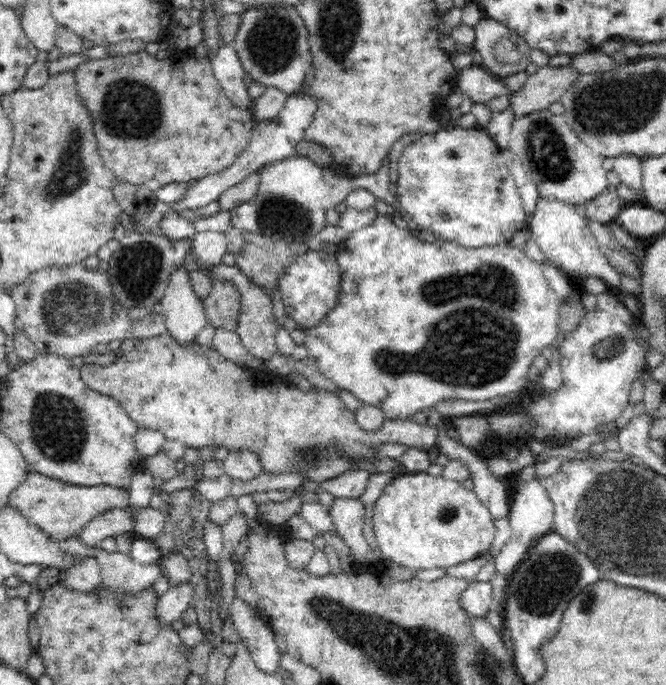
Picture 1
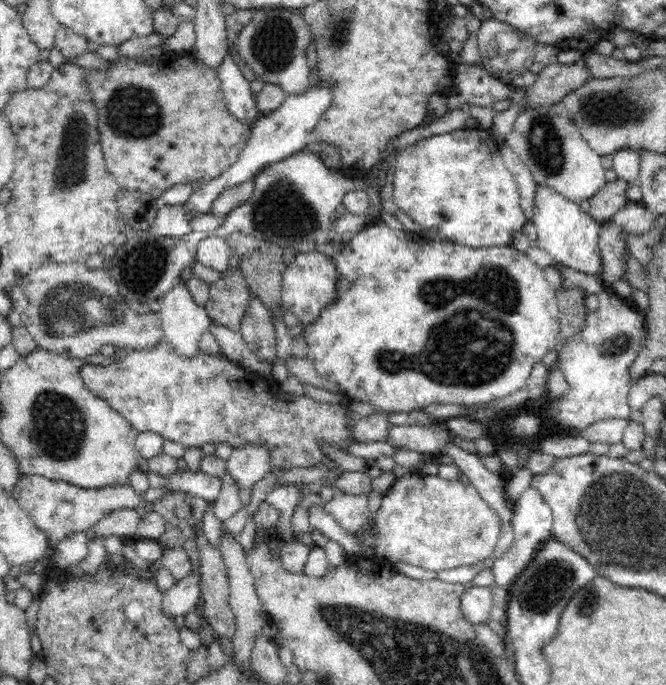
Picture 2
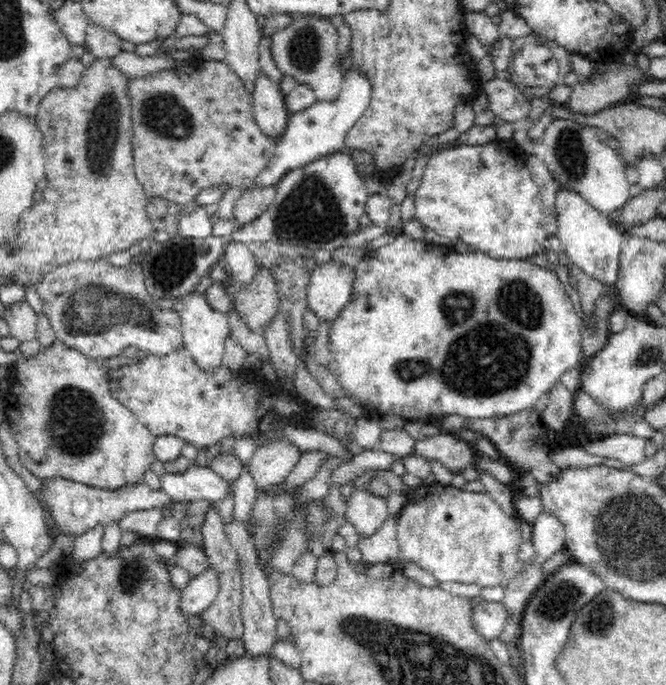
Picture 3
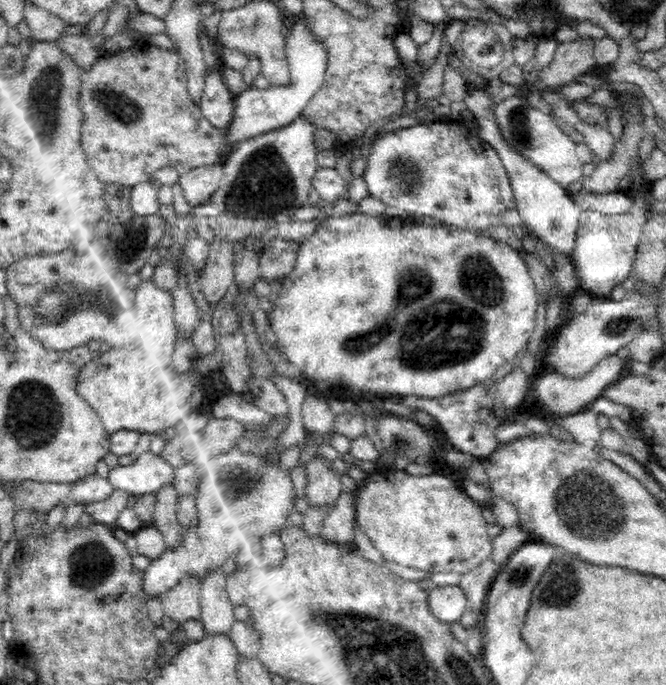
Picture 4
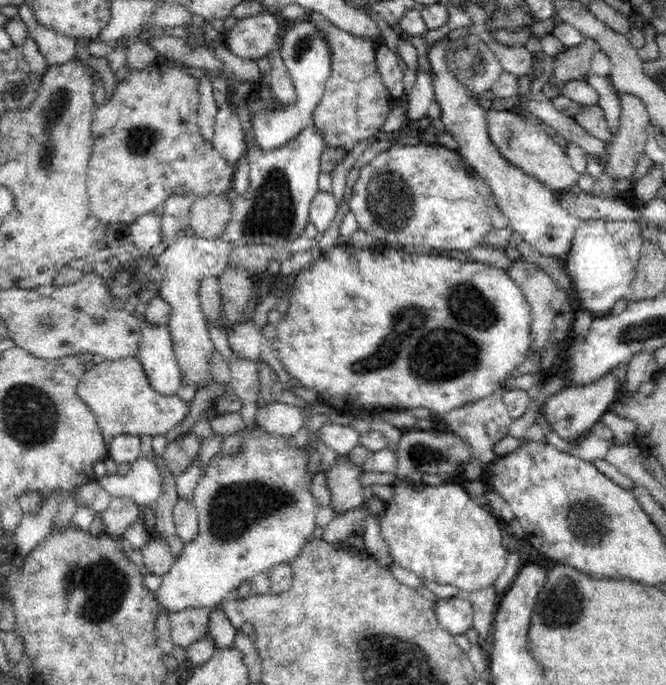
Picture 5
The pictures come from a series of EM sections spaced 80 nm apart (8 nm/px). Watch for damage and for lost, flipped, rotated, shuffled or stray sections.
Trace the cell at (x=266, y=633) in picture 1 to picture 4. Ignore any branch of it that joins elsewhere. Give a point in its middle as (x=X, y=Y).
(x=254, y=678)

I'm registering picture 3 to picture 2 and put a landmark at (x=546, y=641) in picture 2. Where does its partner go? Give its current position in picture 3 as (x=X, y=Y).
(x=557, y=654)

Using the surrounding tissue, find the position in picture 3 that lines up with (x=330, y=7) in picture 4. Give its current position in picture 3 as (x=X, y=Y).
(x=382, y=26)

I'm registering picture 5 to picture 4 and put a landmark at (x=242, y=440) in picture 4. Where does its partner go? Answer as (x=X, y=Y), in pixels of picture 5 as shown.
(x=252, y=459)

